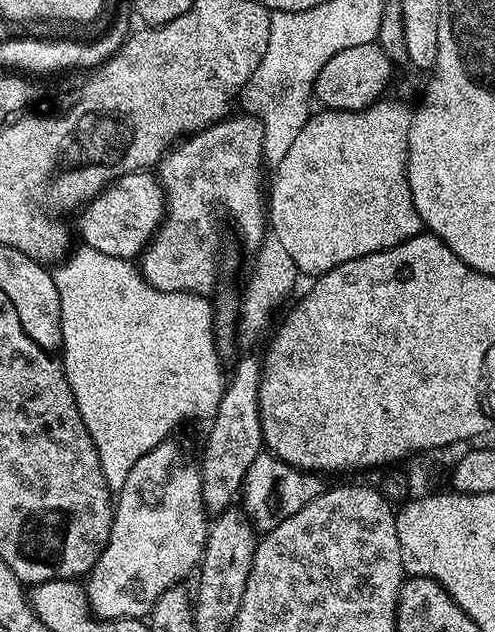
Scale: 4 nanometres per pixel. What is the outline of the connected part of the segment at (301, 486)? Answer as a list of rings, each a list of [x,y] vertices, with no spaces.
[[[262,450],[247,470],[247,478],[241,487],[240,507],[258,533],[272,530],[279,520],[299,514],[307,502],[315,502],[319,494],[327,491],[326,477],[320,472],[302,472],[300,468],[283,462],[268,450]]]

